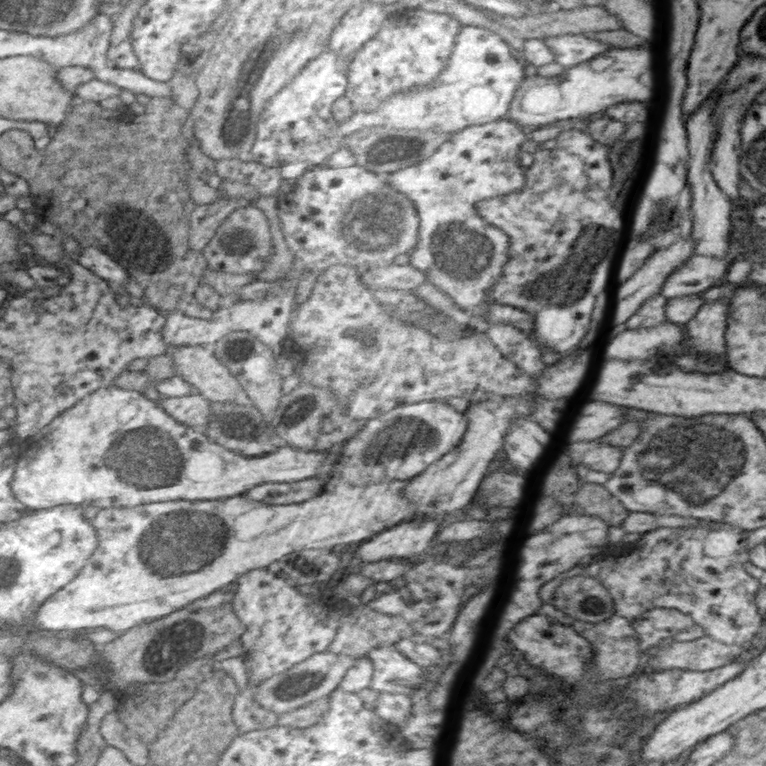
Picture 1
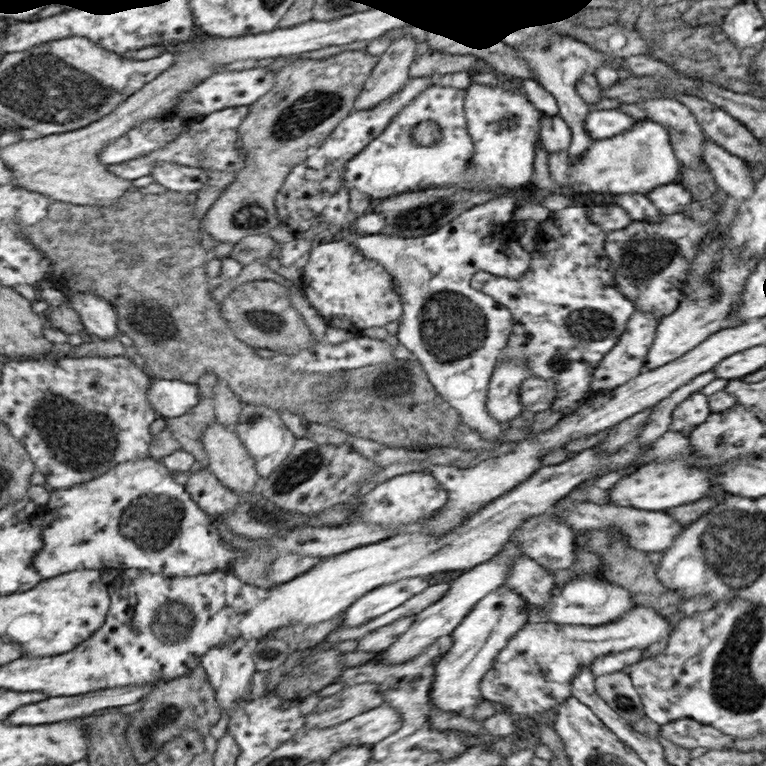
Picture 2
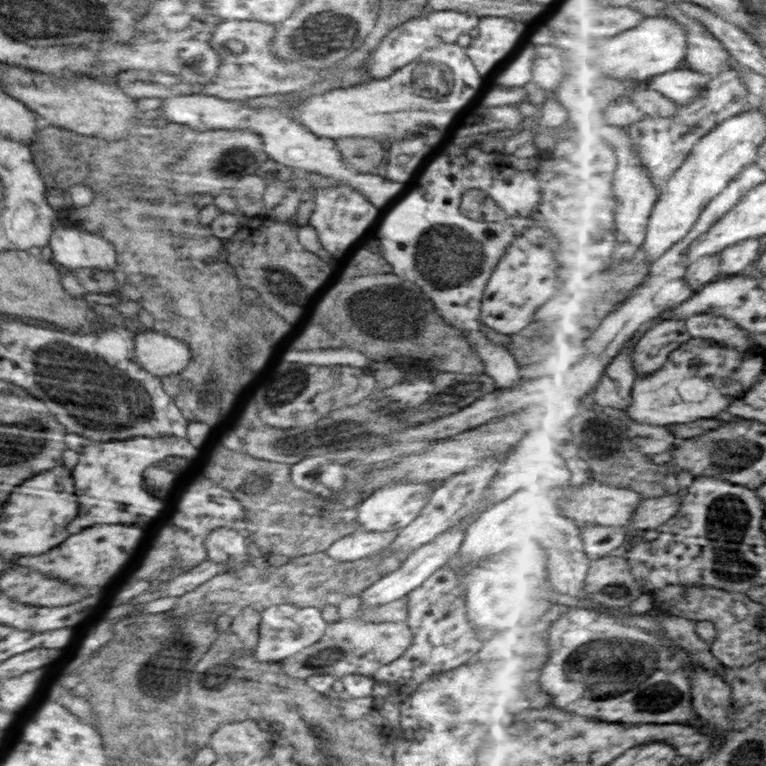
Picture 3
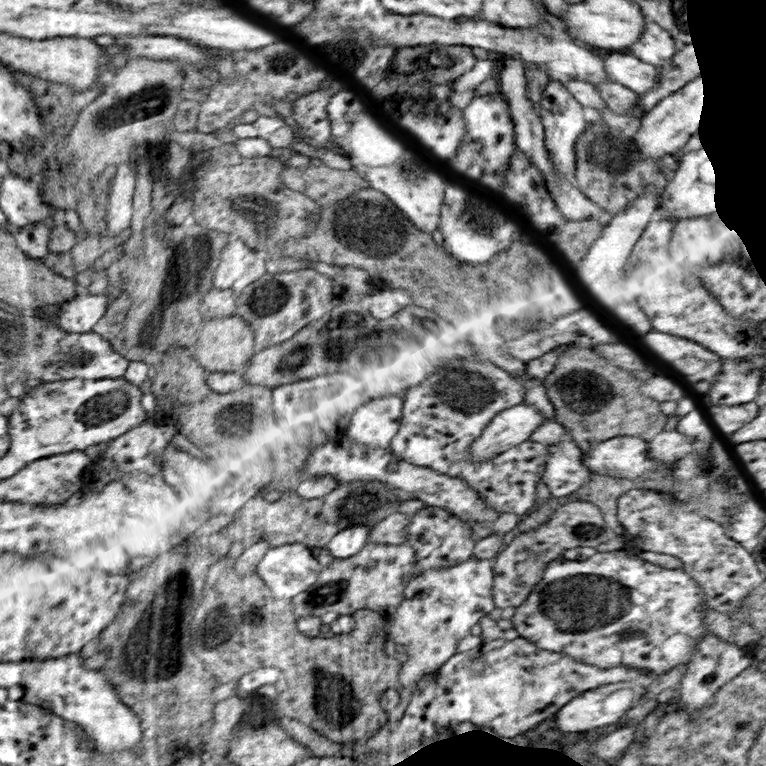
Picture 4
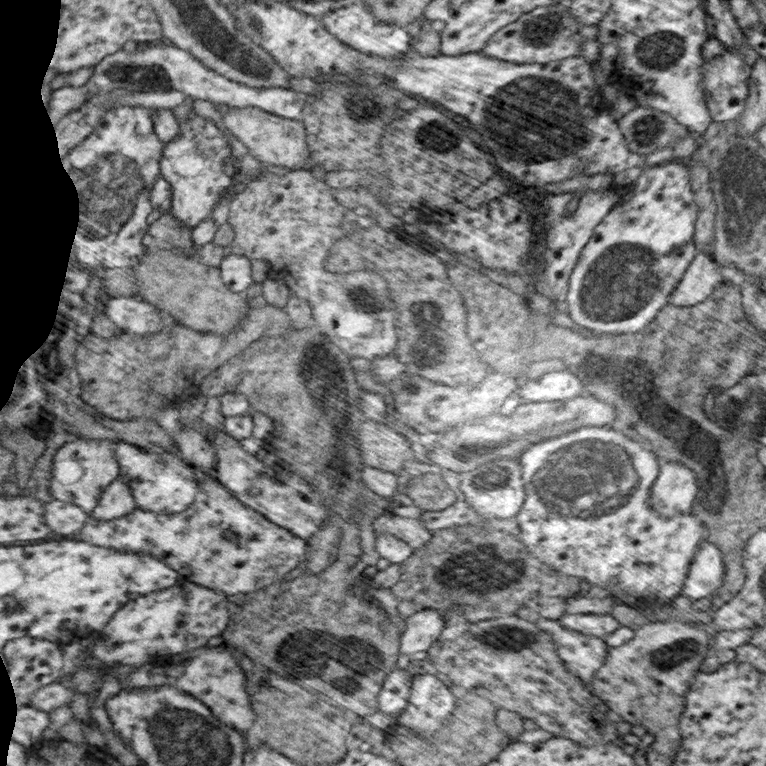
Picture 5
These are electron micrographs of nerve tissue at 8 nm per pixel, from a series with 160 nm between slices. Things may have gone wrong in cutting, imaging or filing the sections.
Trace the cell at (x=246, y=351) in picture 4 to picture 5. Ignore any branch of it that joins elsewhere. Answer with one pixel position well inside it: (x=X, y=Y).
(x=384, y=449)

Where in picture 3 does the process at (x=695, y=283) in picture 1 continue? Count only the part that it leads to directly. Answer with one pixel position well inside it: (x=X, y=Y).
(x=738, y=256)

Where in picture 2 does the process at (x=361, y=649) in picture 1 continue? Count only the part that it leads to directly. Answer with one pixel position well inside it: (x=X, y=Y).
(x=350, y=702)

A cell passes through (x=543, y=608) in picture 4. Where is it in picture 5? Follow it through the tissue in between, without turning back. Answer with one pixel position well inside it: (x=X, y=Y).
(x=743, y=744)

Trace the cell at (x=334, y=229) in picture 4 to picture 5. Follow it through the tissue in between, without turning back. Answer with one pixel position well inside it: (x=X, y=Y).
(x=656, y=380)

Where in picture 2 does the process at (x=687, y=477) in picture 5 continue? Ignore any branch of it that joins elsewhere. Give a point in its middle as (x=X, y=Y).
(x=497, y=617)

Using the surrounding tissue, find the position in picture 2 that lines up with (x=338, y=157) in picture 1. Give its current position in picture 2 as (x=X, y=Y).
(x=346, y=231)

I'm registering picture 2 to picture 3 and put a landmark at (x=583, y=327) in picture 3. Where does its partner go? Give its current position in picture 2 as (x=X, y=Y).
(x=602, y=413)

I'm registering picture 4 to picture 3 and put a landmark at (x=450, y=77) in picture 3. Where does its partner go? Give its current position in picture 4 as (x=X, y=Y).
(x=346, y=6)

